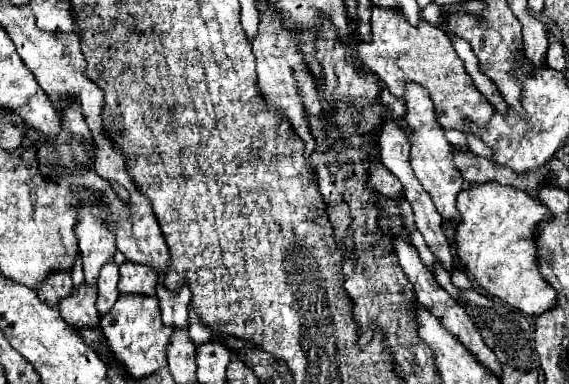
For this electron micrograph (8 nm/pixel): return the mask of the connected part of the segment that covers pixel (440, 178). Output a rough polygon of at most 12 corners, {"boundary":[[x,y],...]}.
{"boundary":[[409,82],[411,168],[445,220],[465,180],[429,92]]}

